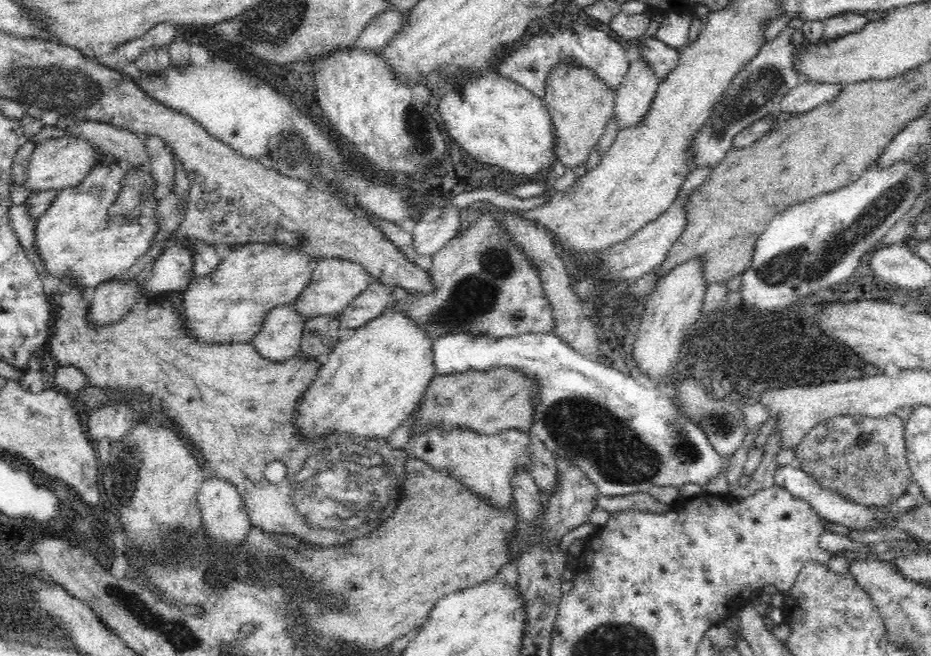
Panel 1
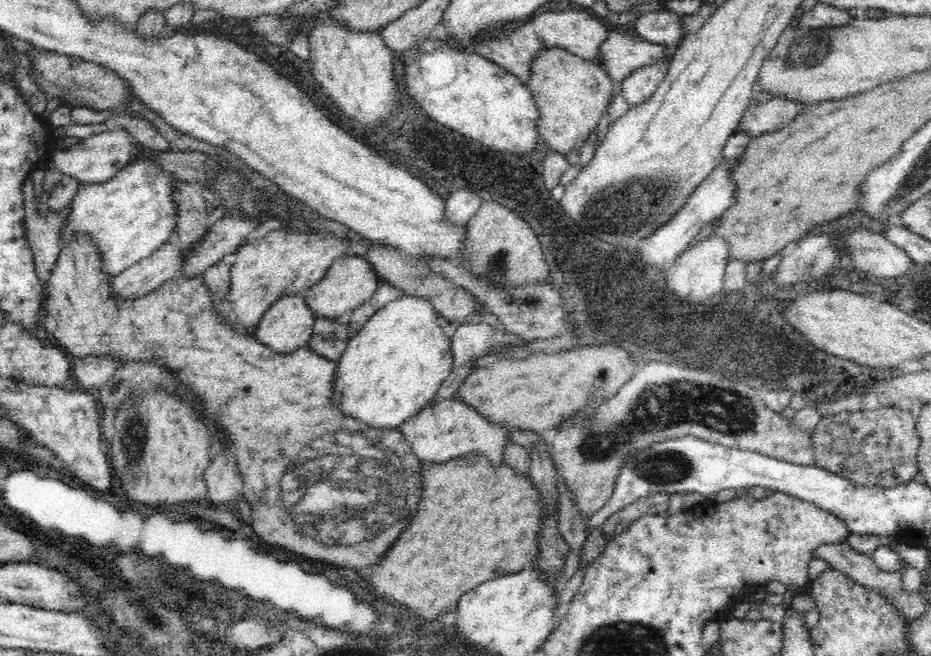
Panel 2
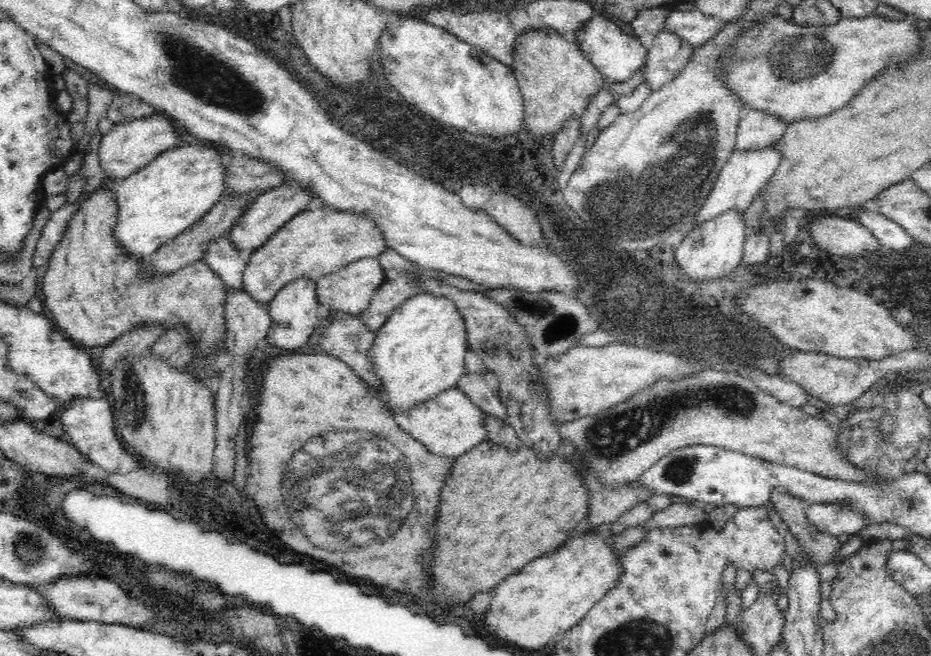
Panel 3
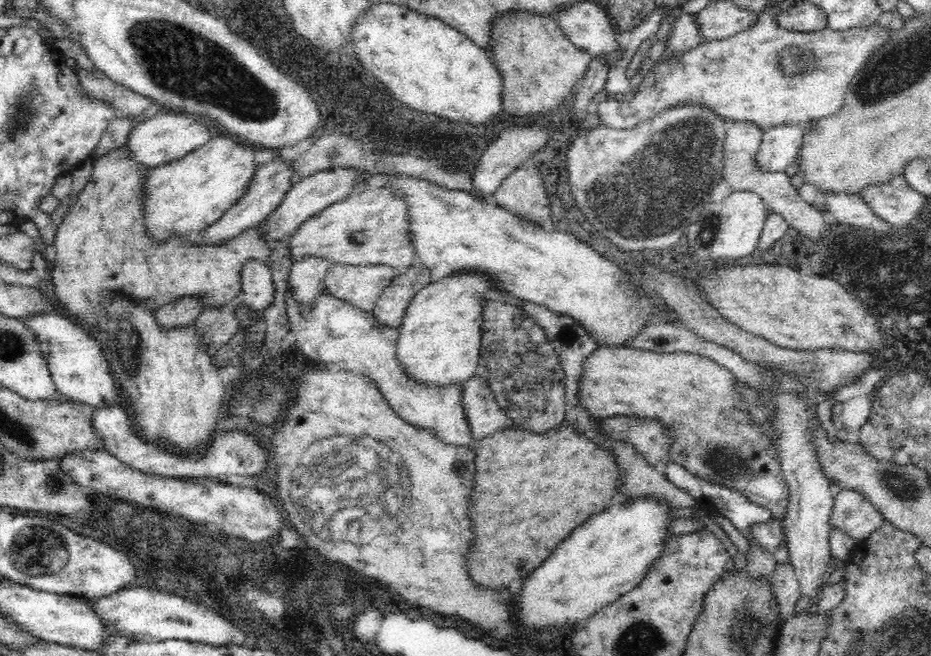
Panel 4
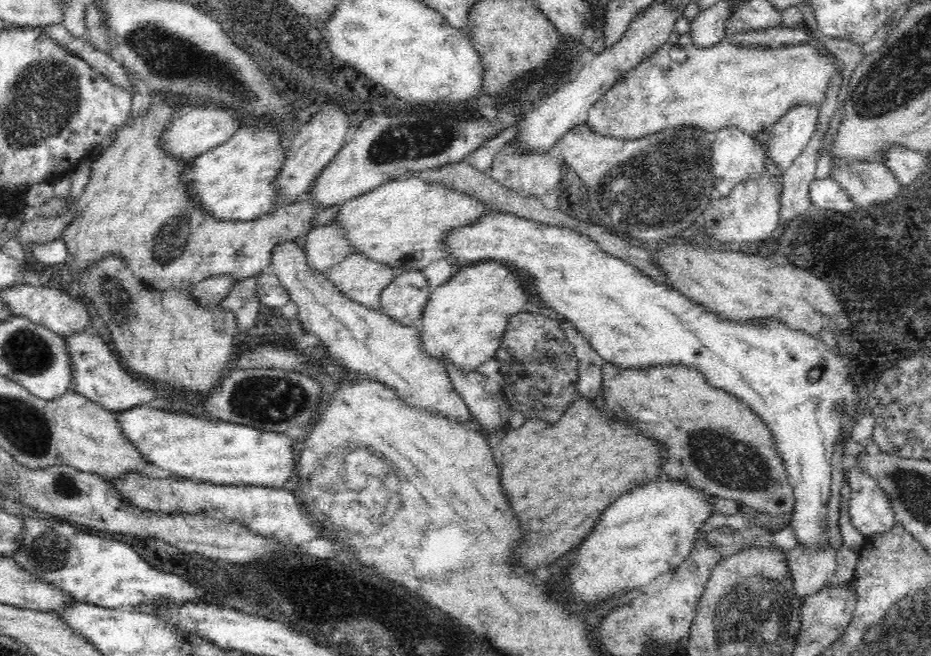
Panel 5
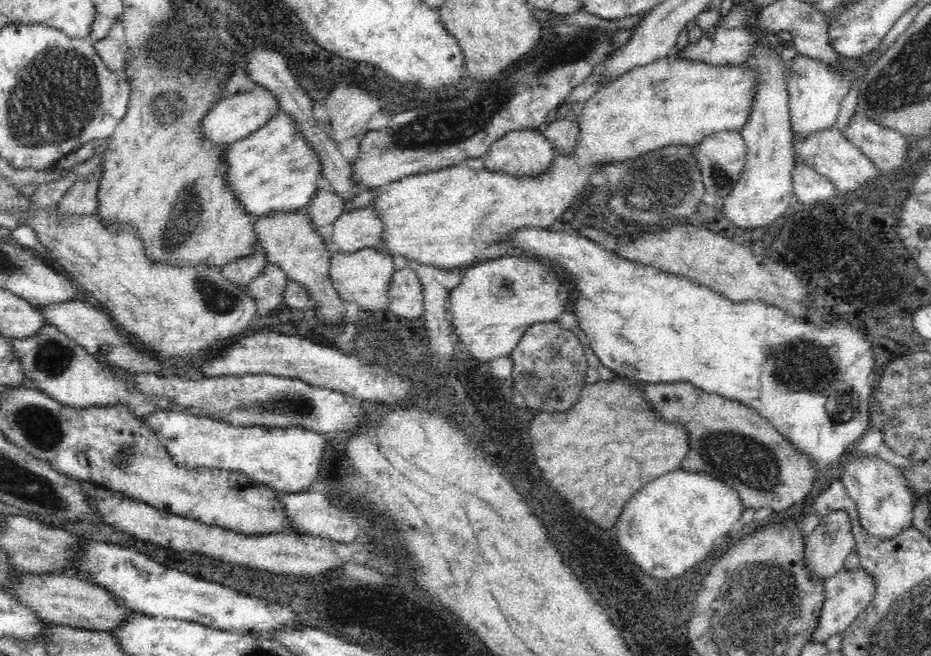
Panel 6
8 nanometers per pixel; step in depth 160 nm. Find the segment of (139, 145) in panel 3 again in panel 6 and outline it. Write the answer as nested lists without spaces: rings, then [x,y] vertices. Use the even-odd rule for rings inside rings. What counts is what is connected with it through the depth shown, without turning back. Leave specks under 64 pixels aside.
[[[255,85],[246,94],[238,93],[226,98],[226,100],[220,100],[220,102],[213,104],[211,110],[202,116],[198,131],[200,131],[200,137],[204,141],[210,141],[210,143],[222,146],[228,145],[246,138],[248,134],[252,134],[252,131],[264,126],[264,122],[268,122],[270,116],[276,115],[281,110],[275,97],[269,93],[268,89]]]

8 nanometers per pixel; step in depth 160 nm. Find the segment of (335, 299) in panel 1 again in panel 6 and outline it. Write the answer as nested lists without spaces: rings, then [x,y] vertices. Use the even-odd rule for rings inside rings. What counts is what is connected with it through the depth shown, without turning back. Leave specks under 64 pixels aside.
[[[366,247],[355,253],[333,254],[329,275],[342,300],[354,302],[365,312],[383,311],[388,304],[387,292],[395,273],[392,255],[384,250]]]

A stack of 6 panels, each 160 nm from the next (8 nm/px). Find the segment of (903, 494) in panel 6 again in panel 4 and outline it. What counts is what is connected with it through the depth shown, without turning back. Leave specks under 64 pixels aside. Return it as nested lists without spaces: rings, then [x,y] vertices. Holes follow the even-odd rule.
[[[850,489],[834,492],[829,523],[831,530],[842,530],[859,543],[879,530],[885,522],[872,501],[862,493]]]

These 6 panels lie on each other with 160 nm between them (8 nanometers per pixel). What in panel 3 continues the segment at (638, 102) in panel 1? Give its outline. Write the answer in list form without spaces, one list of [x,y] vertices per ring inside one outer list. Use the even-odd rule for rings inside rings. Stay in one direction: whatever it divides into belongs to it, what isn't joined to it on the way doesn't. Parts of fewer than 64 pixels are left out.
[[[660,32],[649,49],[643,81],[653,93],[670,82],[691,58],[693,47],[670,32]]]

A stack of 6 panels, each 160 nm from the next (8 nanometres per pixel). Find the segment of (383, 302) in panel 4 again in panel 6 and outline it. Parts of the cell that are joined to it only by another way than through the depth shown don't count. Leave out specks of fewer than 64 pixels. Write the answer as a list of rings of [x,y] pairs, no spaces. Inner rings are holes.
[[[408,266],[395,271],[387,292],[388,310],[408,320],[423,316],[423,286],[419,276]]]

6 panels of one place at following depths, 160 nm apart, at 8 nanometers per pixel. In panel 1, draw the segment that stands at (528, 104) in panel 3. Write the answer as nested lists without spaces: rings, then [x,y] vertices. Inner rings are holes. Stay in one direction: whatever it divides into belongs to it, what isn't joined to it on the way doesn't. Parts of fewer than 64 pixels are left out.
[[[563,64],[548,77],[543,102],[554,123],[556,160],[572,170],[584,166],[592,150],[596,150],[608,122],[615,116],[615,93],[592,70]]]

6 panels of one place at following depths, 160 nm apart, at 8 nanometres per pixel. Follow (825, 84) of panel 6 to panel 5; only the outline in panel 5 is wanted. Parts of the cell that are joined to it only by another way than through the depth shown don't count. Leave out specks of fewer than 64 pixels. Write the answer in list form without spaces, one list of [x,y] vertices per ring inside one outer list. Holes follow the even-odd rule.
[[[800,106],[792,108],[778,122],[775,122],[765,132],[765,139],[761,142],[765,149],[765,157],[784,172],[800,156],[800,153],[809,145],[810,139],[817,129],[816,121],[819,120],[819,108]]]

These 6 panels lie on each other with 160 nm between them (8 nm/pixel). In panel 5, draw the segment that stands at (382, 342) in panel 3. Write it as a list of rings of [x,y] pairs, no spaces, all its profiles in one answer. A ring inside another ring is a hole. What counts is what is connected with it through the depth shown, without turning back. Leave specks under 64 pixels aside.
[[[496,261],[480,262],[460,267],[459,271],[442,286],[436,287],[428,296],[428,302],[420,314],[417,323],[421,339],[420,351],[432,357],[434,361],[446,366],[448,363],[456,365],[462,373],[471,373],[492,359],[496,350],[500,348],[501,339],[504,335],[504,326],[512,314],[526,311],[526,304],[536,303],[531,292],[524,286],[520,275]]]

